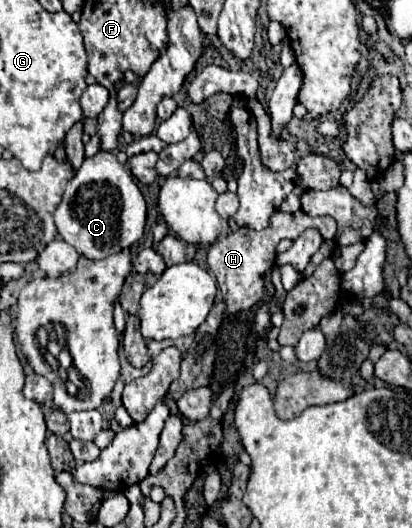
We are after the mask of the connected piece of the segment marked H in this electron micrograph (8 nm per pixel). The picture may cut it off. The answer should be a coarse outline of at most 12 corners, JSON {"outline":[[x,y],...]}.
{"outline":[[275,212],[265,230],[239,228],[209,246],[227,314],[263,296],[279,240],[307,228],[333,240],[331,216]]}

